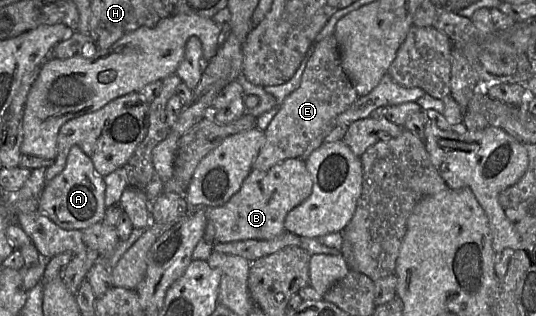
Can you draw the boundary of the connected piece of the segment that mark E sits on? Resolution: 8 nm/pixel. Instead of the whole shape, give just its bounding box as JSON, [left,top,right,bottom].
[252,34,359,171]

